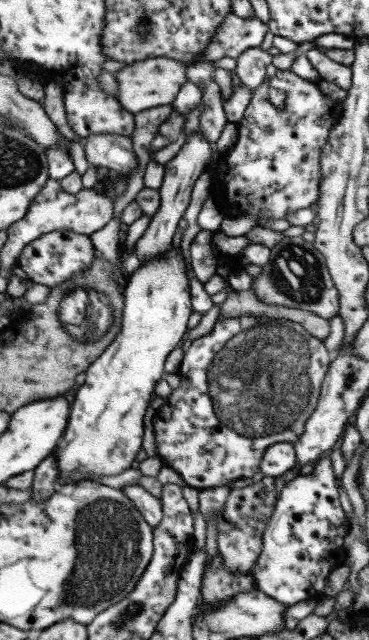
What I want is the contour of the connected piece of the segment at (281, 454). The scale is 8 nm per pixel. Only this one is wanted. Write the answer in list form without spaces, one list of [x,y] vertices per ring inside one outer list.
[[[276,442],[270,445],[260,463],[261,477],[278,478],[296,464],[294,445],[288,442]]]

